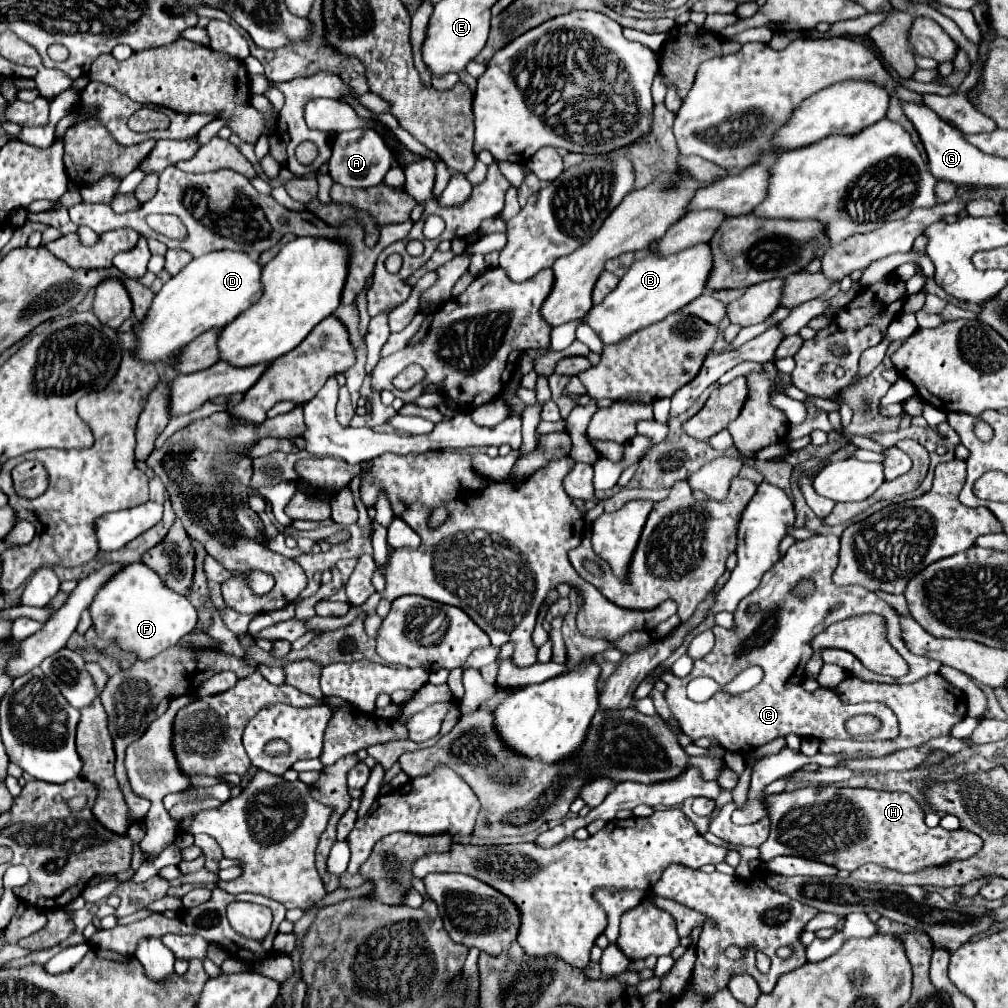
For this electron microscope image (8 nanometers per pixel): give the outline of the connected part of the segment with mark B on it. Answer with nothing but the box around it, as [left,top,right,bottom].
[587,242,713,344]

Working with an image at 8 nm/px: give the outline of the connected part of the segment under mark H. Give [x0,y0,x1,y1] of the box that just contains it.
[759,786,981,872]

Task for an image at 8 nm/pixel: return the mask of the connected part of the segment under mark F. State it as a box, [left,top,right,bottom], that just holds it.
[91,562,197,658]

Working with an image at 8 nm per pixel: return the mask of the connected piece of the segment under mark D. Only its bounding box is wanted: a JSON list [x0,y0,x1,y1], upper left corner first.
[135,250,263,362]

